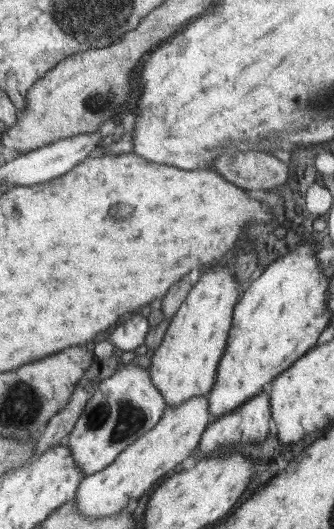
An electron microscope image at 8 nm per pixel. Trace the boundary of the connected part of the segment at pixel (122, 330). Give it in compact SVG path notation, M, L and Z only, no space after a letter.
M133 316L131 320L119 324L107 340L113 344L115 350L129 352L144 344L150 327L147 318Z

